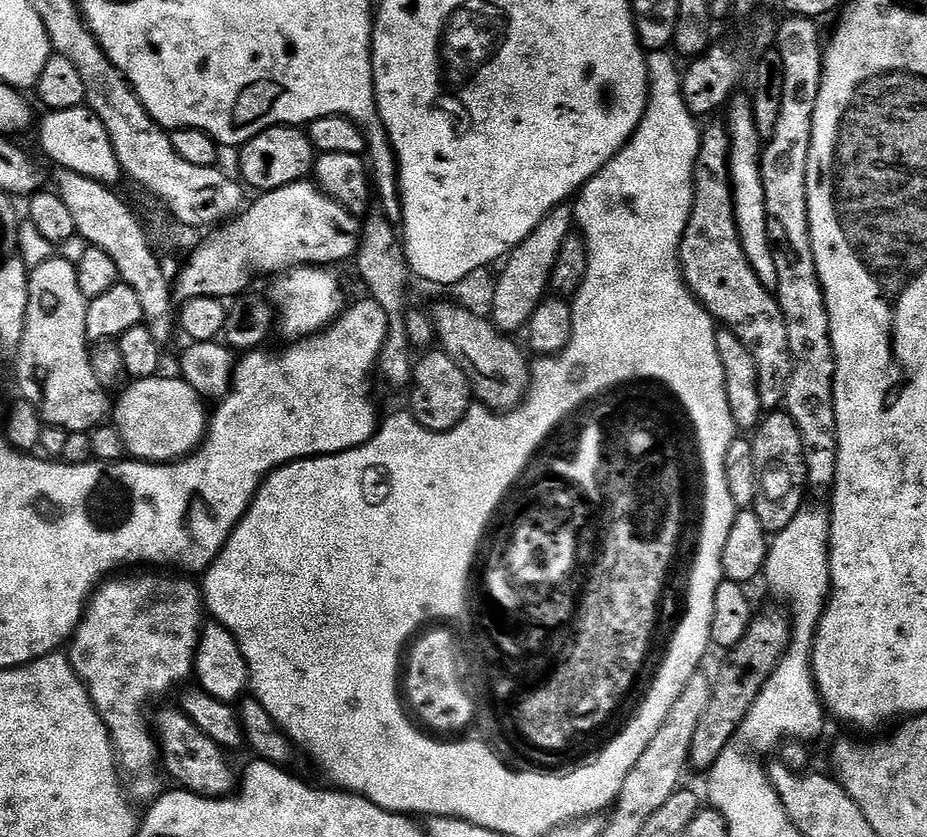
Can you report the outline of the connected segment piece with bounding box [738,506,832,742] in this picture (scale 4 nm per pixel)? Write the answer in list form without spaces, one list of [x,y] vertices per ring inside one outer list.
[[[805,507],[786,526],[786,530],[771,537],[768,560],[764,564],[763,579],[768,579],[768,588],[785,604],[790,617],[792,634],[786,654],[778,662],[774,674],[762,686],[754,706],[746,714],[739,735],[748,740],[776,740],[789,738],[813,742],[824,732],[826,709],[816,691],[816,679],[812,676],[812,642],[816,628],[832,591],[830,566],[828,565],[828,539],[830,538],[829,509]]]

